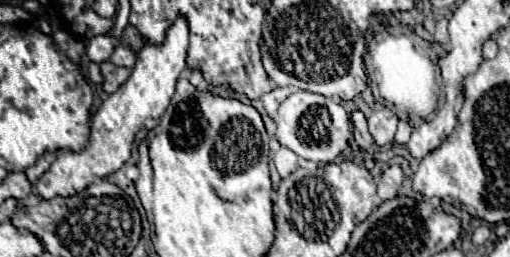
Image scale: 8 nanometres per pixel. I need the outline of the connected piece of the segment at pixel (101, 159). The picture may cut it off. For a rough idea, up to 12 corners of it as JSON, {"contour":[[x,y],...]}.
{"contour":[[188,21],[140,51],[94,113],[88,149],[56,153],[36,191],[78,195],[130,159],[186,67]]}

